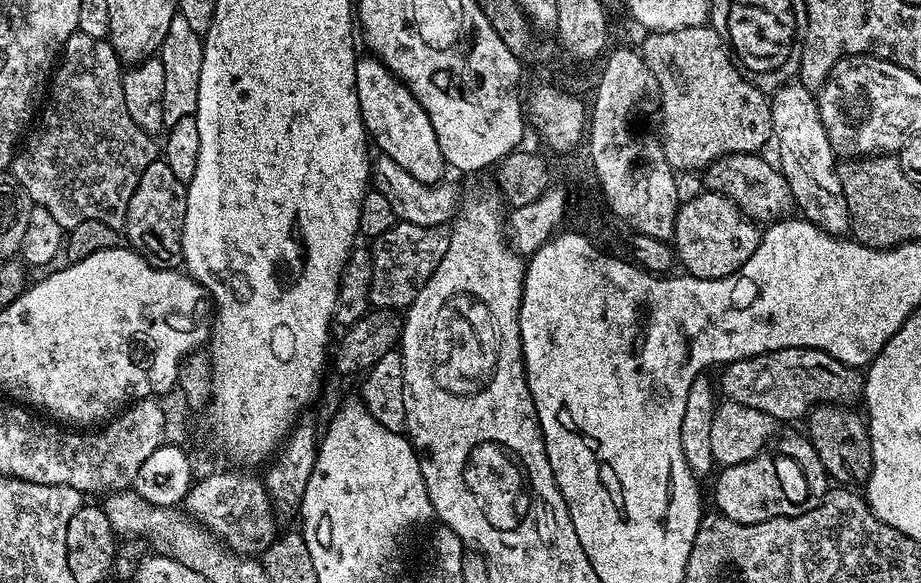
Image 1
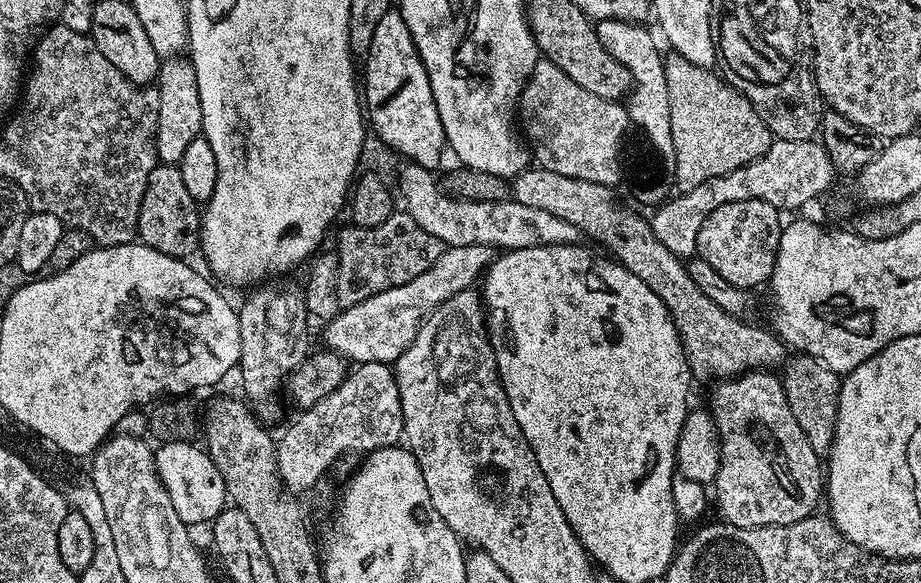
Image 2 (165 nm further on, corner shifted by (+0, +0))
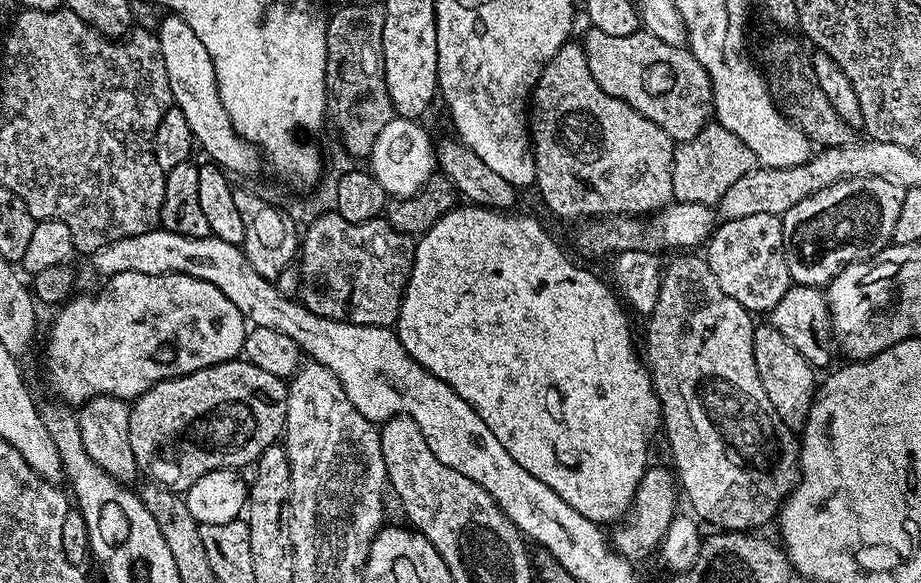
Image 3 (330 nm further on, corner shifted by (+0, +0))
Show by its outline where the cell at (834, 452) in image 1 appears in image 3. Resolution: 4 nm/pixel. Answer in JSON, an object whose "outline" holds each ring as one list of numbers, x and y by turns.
{"outline":[[762,322,756,324,754,330,754,366,758,366,758,378,762,382,762,390,766,390,766,395,770,397,770,403,786,422,786,426,791,432,803,433,806,422,810,418,810,410,818,395,818,372,813,368,810,361,778,330,774,330,771,323]]}

